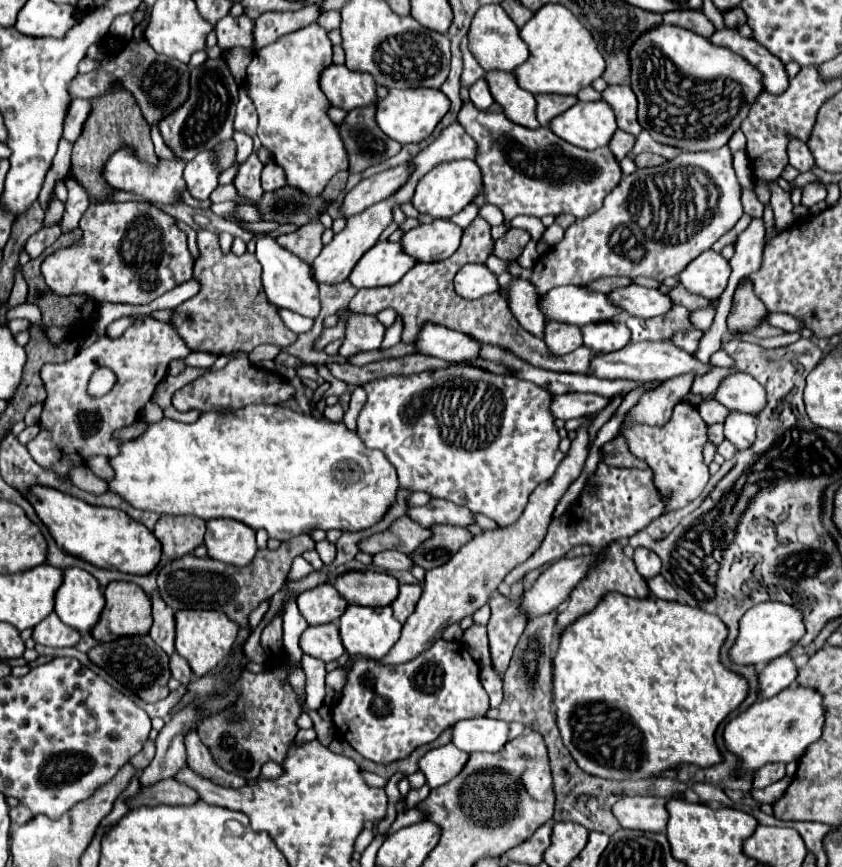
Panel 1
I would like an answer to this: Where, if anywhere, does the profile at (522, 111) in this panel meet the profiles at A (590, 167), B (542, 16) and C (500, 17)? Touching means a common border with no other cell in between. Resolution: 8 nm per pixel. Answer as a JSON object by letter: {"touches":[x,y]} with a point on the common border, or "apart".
{"A":{"touches":[511,119]},"B":{"touches":[520,85]},"C":{"touches":[500,70]}}

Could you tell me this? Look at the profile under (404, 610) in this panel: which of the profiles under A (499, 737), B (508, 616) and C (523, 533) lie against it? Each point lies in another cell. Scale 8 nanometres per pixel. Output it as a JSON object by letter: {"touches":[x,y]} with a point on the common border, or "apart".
{"A":"apart","B":"apart","C":{"touches":[415,605]}}

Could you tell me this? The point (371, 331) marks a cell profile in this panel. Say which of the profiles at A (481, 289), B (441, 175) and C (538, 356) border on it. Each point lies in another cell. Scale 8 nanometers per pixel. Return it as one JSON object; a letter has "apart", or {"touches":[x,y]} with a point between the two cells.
{"A":"apart","B":"apart","C":{"touches":[359,311]}}

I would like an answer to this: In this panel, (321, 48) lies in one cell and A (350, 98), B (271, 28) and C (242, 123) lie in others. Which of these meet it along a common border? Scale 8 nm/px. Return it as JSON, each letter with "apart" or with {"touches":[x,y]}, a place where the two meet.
{"A":{"touches":[320,85]},"B":{"touches":[284,35]},"C":{"touches":[255,110]}}

